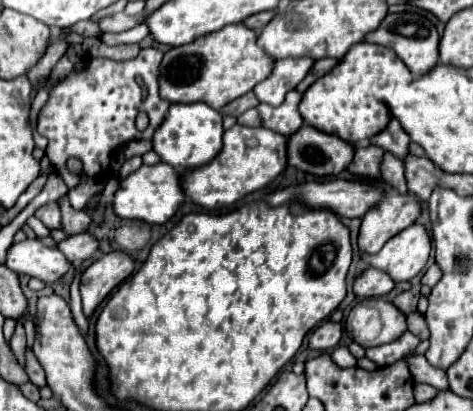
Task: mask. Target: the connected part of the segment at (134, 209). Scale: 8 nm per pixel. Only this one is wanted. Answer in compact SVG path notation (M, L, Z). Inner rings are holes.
M158 162L154 166L142 164L126 180L122 180L112 206L120 218L144 220L148 224L164 224L176 214L176 210L182 206L184 200L186 200L186 194L180 184L180 174L174 168L170 168L166 162Z

